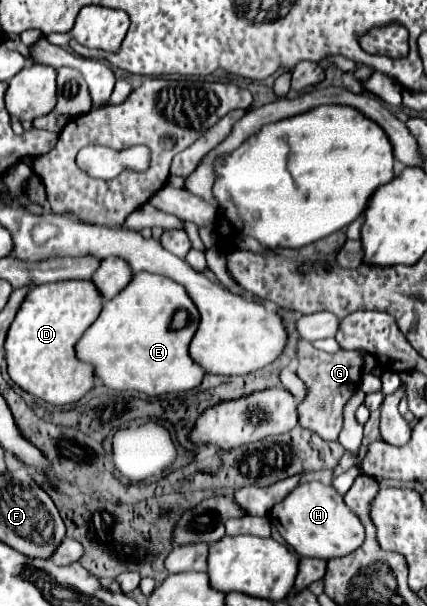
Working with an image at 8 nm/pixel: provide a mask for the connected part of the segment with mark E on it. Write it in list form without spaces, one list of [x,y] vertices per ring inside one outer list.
[[[140,271],[114,299],[102,303],[98,319],[76,343],[76,357],[90,363],[94,375],[114,391],[138,391],[152,397],[188,391],[198,387],[204,377],[204,369],[188,355],[198,321],[198,309],[182,285],[168,277]]]

